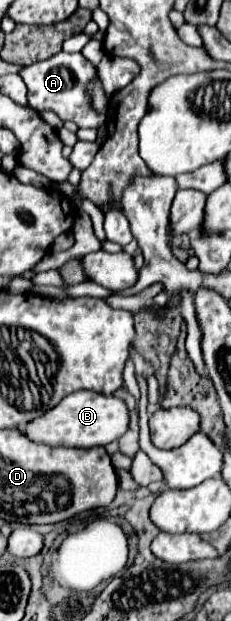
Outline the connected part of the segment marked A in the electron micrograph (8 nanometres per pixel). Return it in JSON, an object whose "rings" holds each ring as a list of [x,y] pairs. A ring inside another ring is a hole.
{"rings":[[[59,52],[55,56],[51,56],[49,60],[43,62],[35,62],[27,68],[23,68],[19,72],[27,84],[27,100],[29,106],[35,108],[37,112],[45,112],[51,110],[55,112],[63,122],[71,120],[75,122],[79,128],[99,128],[101,124],[105,124],[107,114],[101,114],[93,108],[91,104],[91,94],[87,92],[89,82],[97,76],[95,66],[91,62],[87,62],[79,52],[77,54],[65,54]]]}

